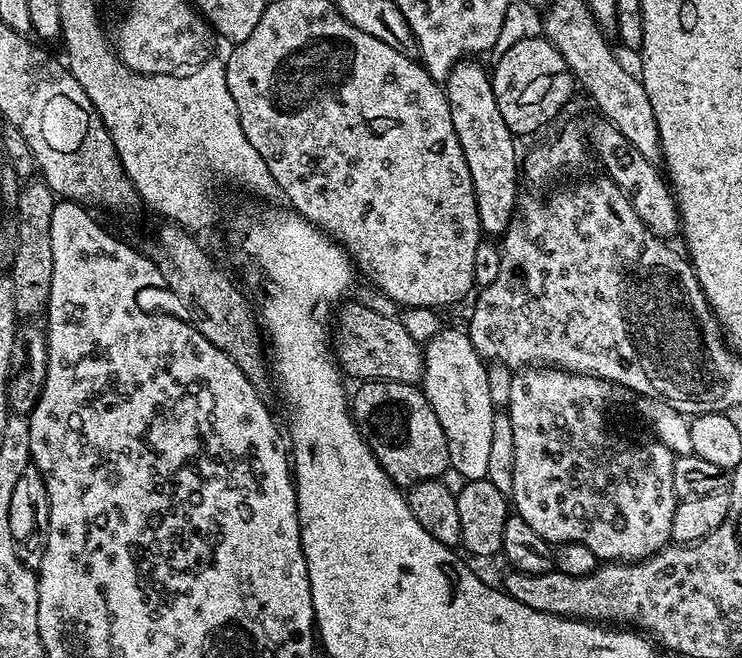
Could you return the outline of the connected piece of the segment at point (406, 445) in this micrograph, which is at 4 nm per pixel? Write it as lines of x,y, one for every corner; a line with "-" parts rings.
366,380
358,388
350,396
352,419
390,479
398,486
411,486
420,480
440,478
450,465
450,450
446,446
446,434
442,434
442,426
438,423
438,414
434,414
423,391
416,384
388,380

